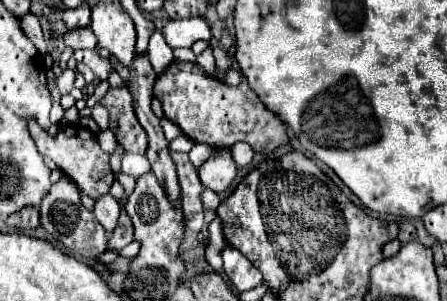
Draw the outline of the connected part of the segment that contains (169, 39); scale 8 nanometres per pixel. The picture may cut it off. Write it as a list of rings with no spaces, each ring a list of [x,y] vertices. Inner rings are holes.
[[[183,18],[183,20],[169,20],[163,28],[161,34],[171,50],[177,48],[191,48],[193,42],[197,40],[211,40],[209,26],[203,18]]]

